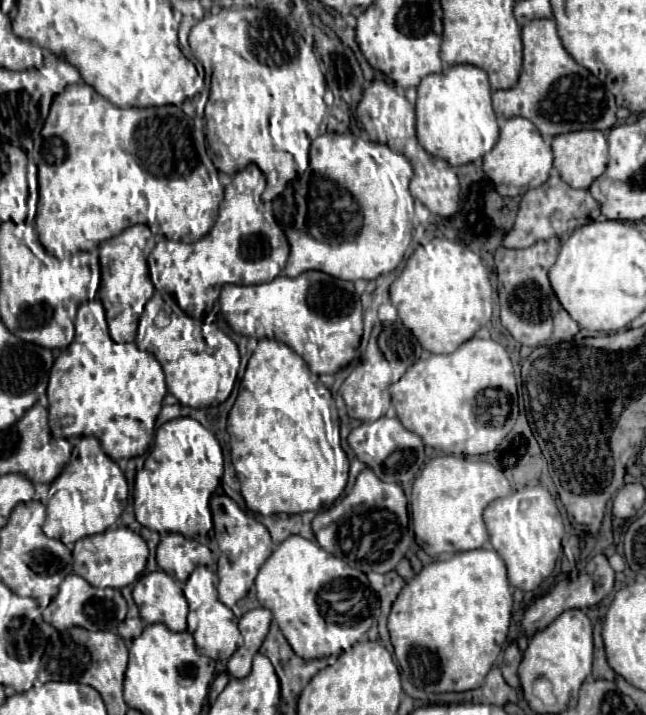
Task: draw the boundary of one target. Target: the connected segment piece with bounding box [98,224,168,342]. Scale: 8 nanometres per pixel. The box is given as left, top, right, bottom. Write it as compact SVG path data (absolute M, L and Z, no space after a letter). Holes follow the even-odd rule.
M137 224L127 228L125 232L121 232L117 238L103 242L99 248L101 283L98 299L105 308L109 332L115 342L133 342L135 340L137 322L143 312L143 306L157 291L150 278L148 257L156 245L165 240L168 239L153 234L146 225ZM131 236L135 236L135 238L131 238Z

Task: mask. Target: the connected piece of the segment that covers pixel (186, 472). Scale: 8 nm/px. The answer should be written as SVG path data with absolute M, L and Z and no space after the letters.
M175 418L159 426L153 452L135 477L135 518L160 534L179 532L185 538L206 535L213 527L209 501L223 476L222 448L214 433L193 418Z

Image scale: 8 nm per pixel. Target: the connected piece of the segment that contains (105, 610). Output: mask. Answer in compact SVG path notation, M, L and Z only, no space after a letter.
M69 574L61 586L59 586L59 594L51 600L51 604L45 608L43 618L53 624L57 630L67 630L73 626L81 626L85 630L111 630L113 634L117 632L119 622L125 620L127 614L127 602L121 596L119 590L115 588L95 588L89 582L85 582L83 578L79 578L77 574Z

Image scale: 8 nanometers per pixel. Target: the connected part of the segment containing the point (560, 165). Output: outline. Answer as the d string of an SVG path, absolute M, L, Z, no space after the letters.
M579 130L555 136L553 166L571 188L589 188L607 166L607 140L599 130Z

